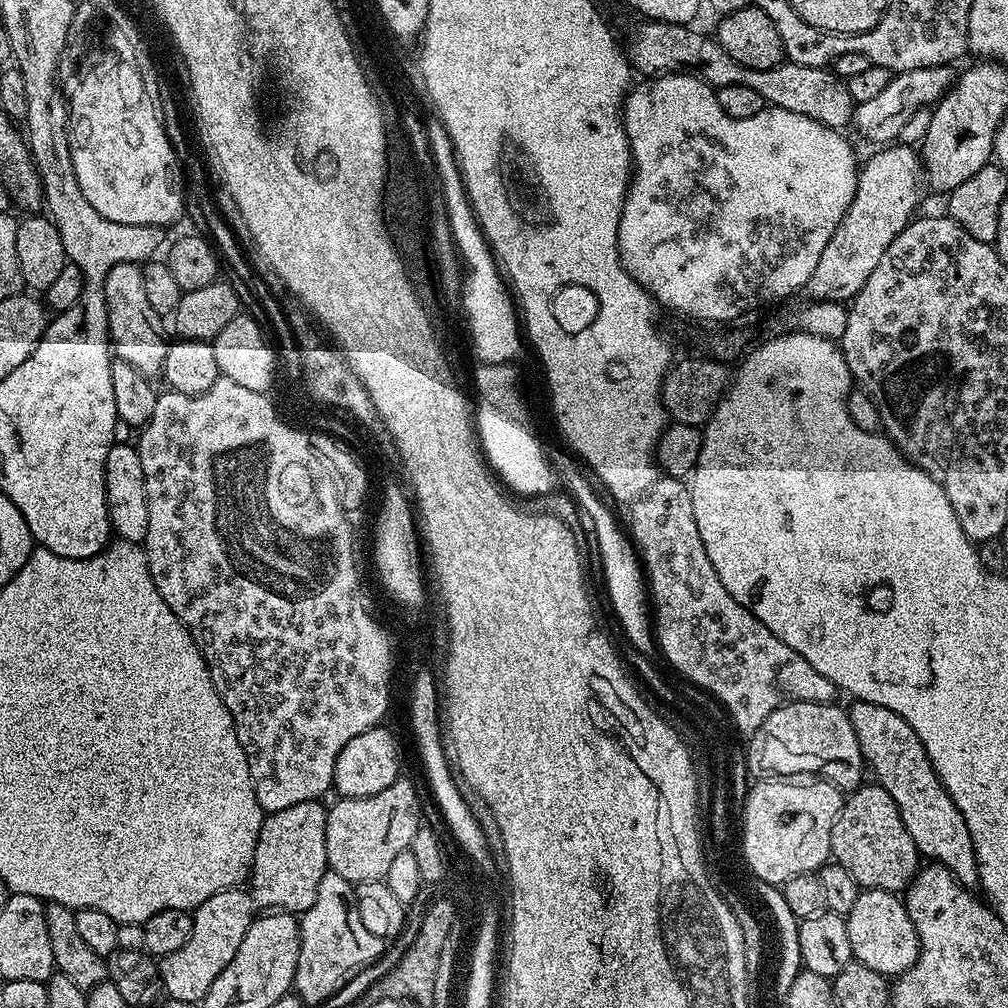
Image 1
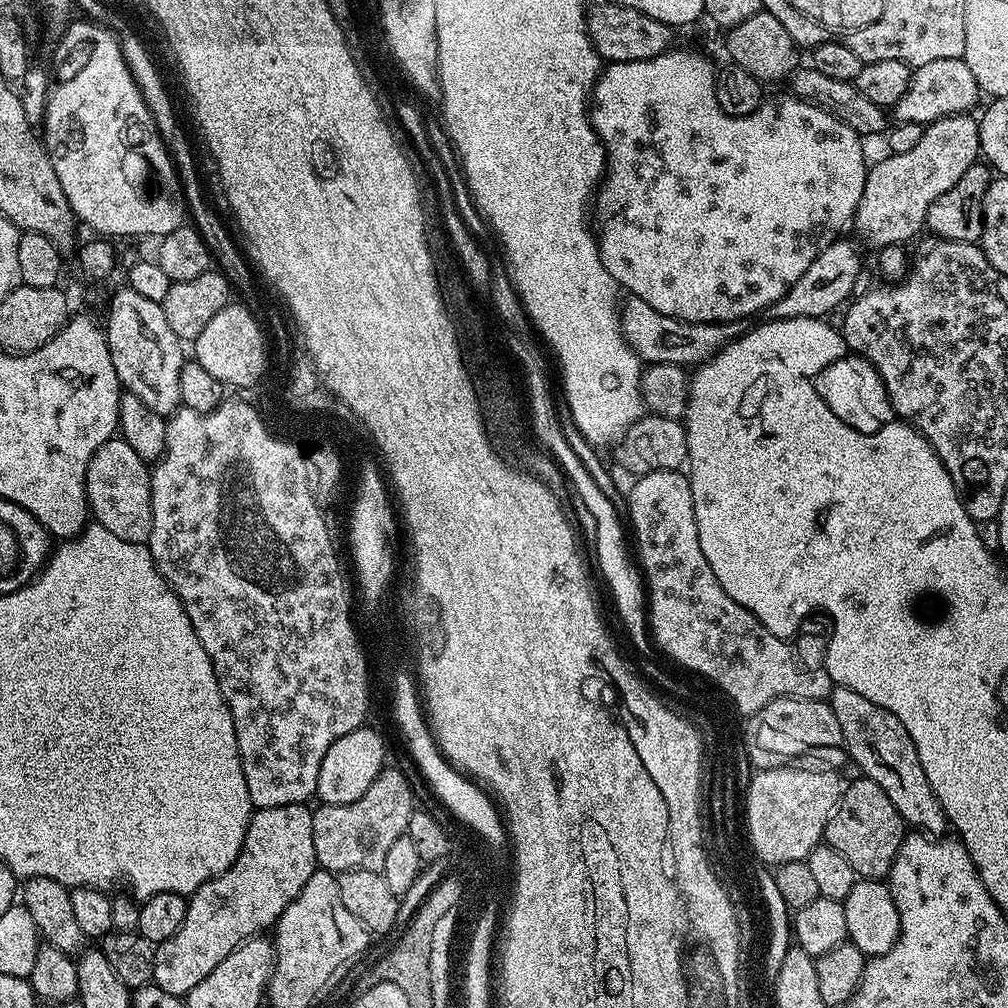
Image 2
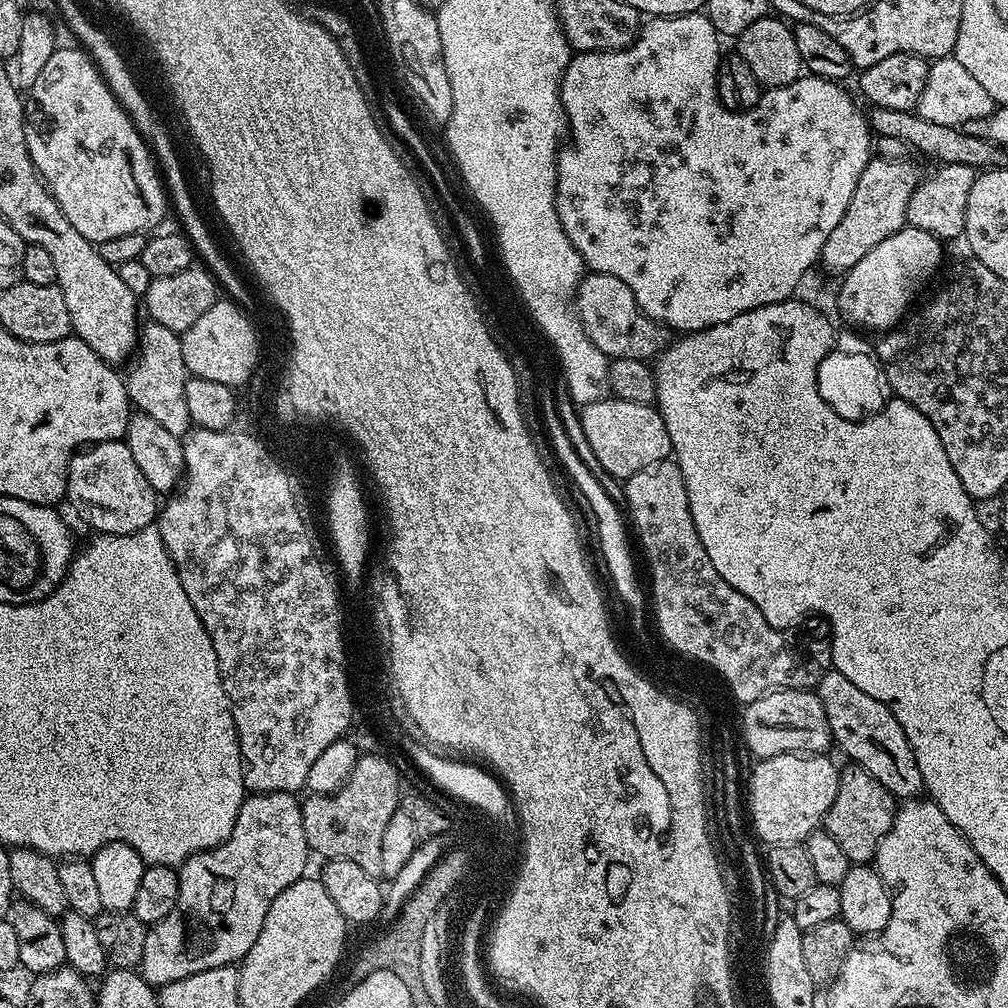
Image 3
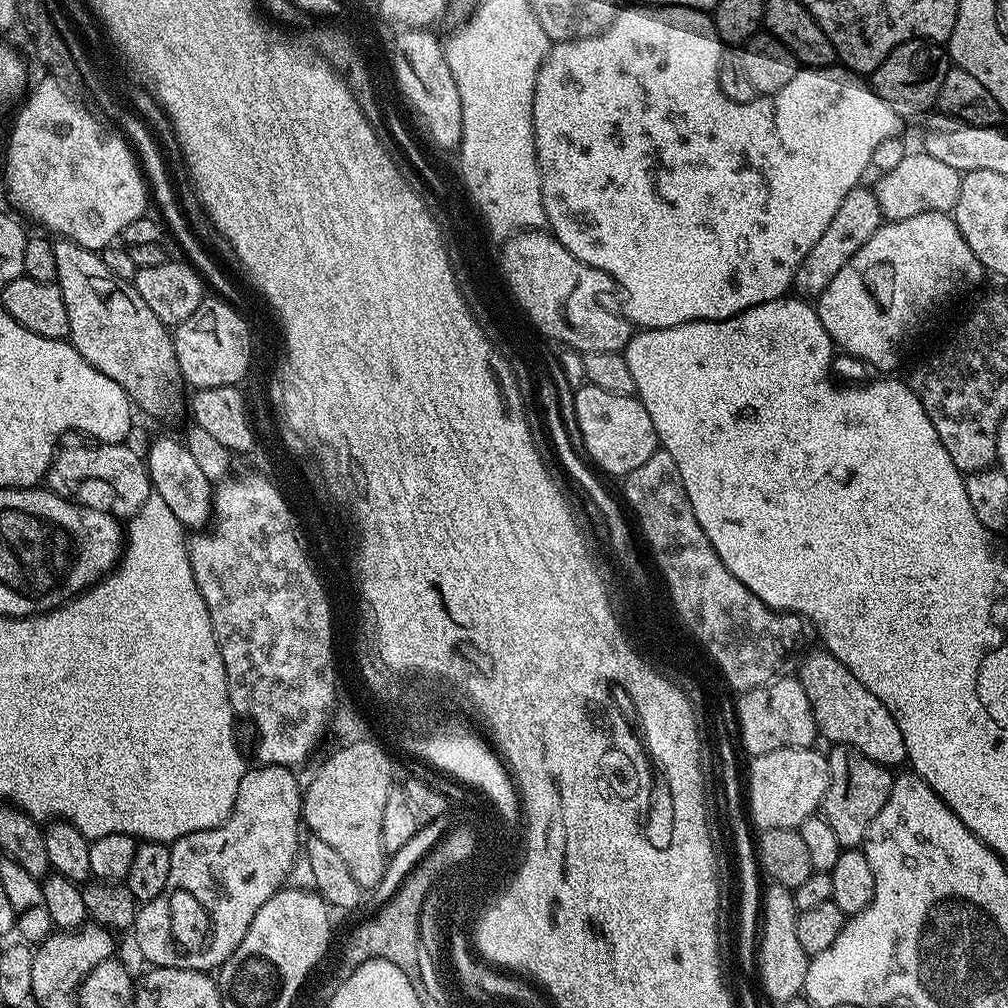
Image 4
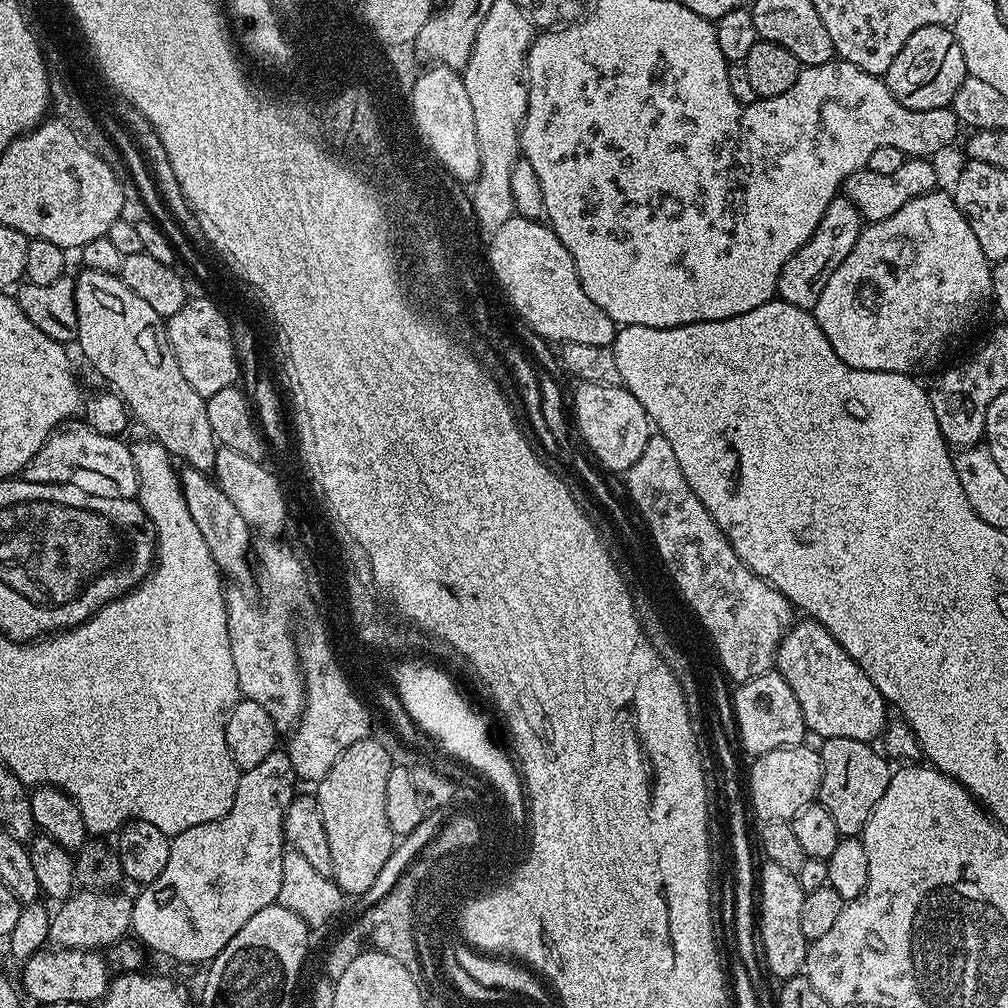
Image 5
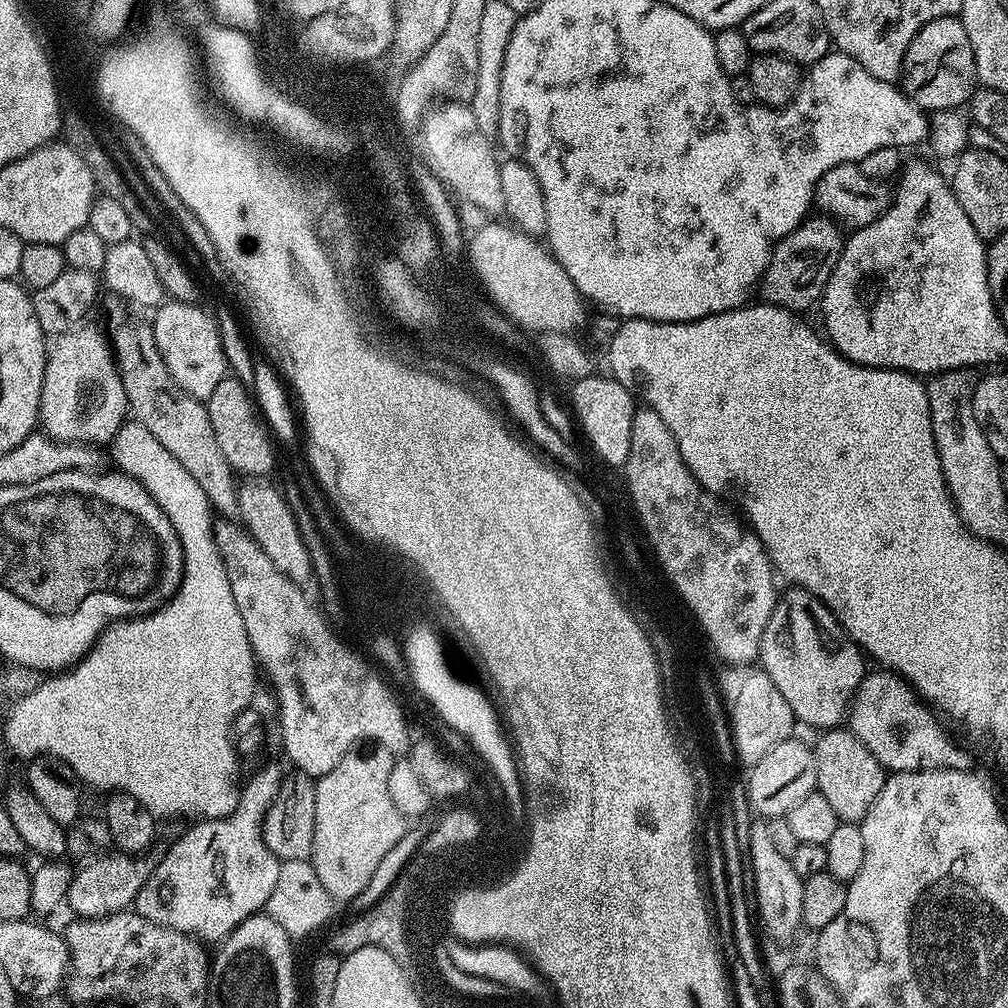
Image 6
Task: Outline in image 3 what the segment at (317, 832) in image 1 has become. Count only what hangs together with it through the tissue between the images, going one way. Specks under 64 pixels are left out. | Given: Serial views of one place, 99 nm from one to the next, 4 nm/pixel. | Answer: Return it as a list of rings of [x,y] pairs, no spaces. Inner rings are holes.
[[[258,792],[245,795],[242,806],[238,810],[238,818],[234,822],[234,830],[230,830],[230,838],[226,838],[226,842],[222,842],[217,848],[209,848],[206,852],[195,852],[189,860],[179,865],[180,885],[178,886],[178,894],[180,895],[180,902],[178,910],[166,914],[166,918],[162,918],[157,924],[151,925],[146,934],[146,950],[142,950],[142,962],[138,969],[146,983],[153,986],[163,986],[175,980],[186,978],[190,974],[198,974],[202,970],[227,968],[239,965],[243,961],[245,954],[250,950],[250,946],[254,946],[254,942],[258,942],[262,922],[266,922],[266,914],[270,914],[270,906],[274,902],[274,898],[278,898],[278,894],[282,894],[282,890],[286,890],[286,886],[298,882],[305,875],[304,867],[308,864],[310,849],[306,842],[306,830],[302,826],[302,804],[299,799],[297,801],[296,799],[297,797],[291,792]]]

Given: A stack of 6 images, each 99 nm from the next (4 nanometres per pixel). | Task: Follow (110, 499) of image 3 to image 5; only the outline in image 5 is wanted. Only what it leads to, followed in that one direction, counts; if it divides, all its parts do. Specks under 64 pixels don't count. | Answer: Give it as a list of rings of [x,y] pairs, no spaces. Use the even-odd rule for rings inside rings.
[[[91,426],[83,427],[65,427],[48,436],[38,454],[34,454],[34,458],[30,458],[24,467],[23,479],[35,484],[70,484],[78,481],[86,494],[100,498],[133,499],[138,490],[138,474],[131,447],[127,443],[124,445],[120,436],[107,436],[95,432]]]

